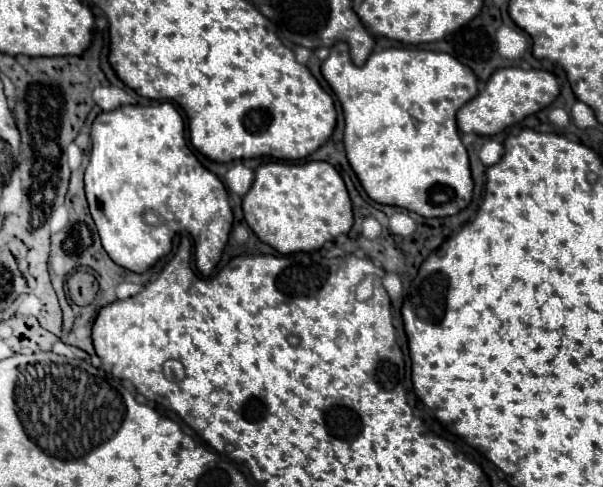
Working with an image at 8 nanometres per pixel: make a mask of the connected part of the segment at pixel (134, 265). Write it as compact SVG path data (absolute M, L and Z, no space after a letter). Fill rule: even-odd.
M157 102L149 106L141 104L125 104L111 112L101 112L91 128L91 160L85 168L85 192L91 216L99 230L105 252L111 260L131 272L149 270L159 258L169 254L169 244L173 234L187 232L195 242L195 262L201 274L209 276L217 262L221 260L221 252L227 244L229 230L233 224L233 212L229 206L229 196L211 170L207 170L197 154L189 148L185 138L185 122L177 108L171 102ZM153 210L161 216L161 226L151 226L145 222L143 214Z

